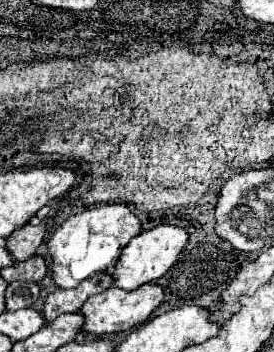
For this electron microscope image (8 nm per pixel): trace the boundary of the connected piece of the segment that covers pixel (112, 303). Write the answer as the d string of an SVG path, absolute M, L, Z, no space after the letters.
M155 282L143 284L141 288L137 288L133 292L117 288L117 286L111 286L105 292L91 296L85 302L85 306L81 308L81 312L85 316L83 330L93 332L93 334L111 334L111 332L131 330L135 326L141 326L163 302L165 302L165 290Z

